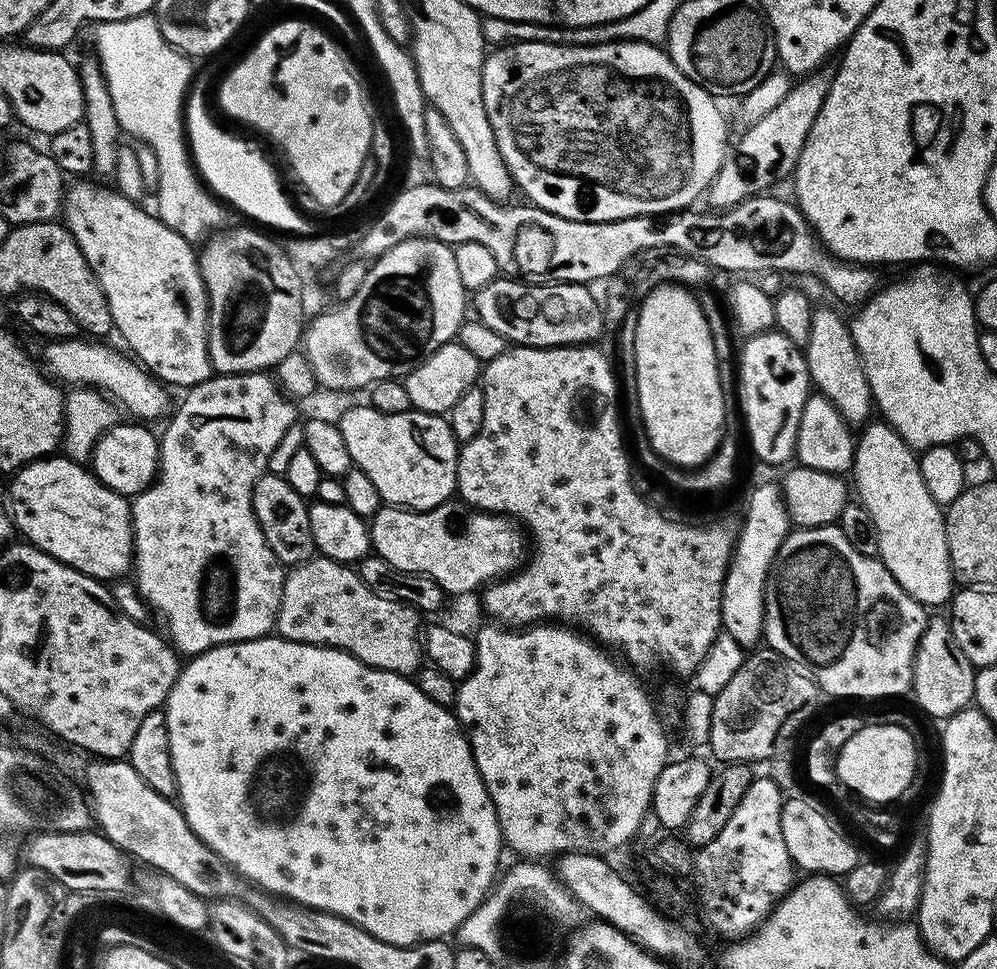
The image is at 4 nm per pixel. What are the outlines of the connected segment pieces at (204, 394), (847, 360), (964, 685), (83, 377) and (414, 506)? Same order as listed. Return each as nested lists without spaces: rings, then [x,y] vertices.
[[[267,371],[263,372],[229,372],[227,374],[213,374],[209,380],[196,384],[190,389],[187,389],[183,393],[184,401],[175,408],[171,413],[172,421],[164,428],[164,436],[159,437],[158,443],[160,445],[160,467],[158,469],[158,475],[152,485],[144,492],[140,493],[139,496],[135,497],[131,501],[132,506],[132,554],[134,557],[134,583],[138,591],[140,591],[140,597],[143,598],[144,603],[148,605],[149,609],[153,613],[161,612],[164,615],[164,624],[168,627],[166,631],[167,639],[170,641],[173,648],[176,649],[177,653],[185,654],[199,654],[205,652],[207,648],[217,648],[220,644],[237,644],[243,640],[259,640],[261,636],[267,636],[275,629],[276,626],[276,615],[280,609],[280,603],[282,602],[282,586],[284,585],[284,577],[286,575],[285,565],[281,564],[280,560],[274,554],[274,550],[270,550],[270,546],[266,542],[266,538],[262,534],[262,530],[258,526],[258,518],[254,514],[252,509],[252,491],[254,486],[260,481],[260,476],[268,472],[268,459],[270,454],[274,454],[274,446],[278,446],[278,441],[282,439],[282,434],[286,434],[286,430],[290,430],[292,424],[297,423],[298,416],[296,416],[296,408],[291,399],[282,391],[280,385]]]
[[[817,307],[813,311],[806,345],[806,359],[808,378],[815,391],[835,406],[846,423],[850,426],[863,426],[869,423],[871,416],[868,415],[873,415],[874,412],[872,391],[858,350],[854,346],[849,321],[843,320],[834,309]]]
[[[933,615],[924,627],[922,638],[916,647],[916,657],[912,663],[911,695],[916,695],[916,704],[937,722],[958,714],[973,703],[976,694],[977,669],[962,654],[962,646],[954,642],[952,625],[947,619]]]
[[[77,338],[75,340],[50,340],[47,341],[43,347],[44,360],[42,359],[42,368],[53,381],[59,382],[64,386],[95,386],[97,389],[103,390],[107,393],[109,397],[115,398],[119,401],[122,408],[122,403],[124,403],[125,410],[132,415],[129,417],[135,418],[140,422],[152,422],[148,420],[156,420],[164,411],[166,411],[165,413],[169,411],[169,389],[165,387],[161,381],[157,380],[143,364],[133,359],[131,355],[125,354],[125,356],[123,356],[118,349],[107,348],[107,346],[104,345],[104,342],[93,342],[88,338]]]
[[[365,406],[346,409],[338,425],[353,465],[374,482],[385,505],[425,512],[453,499],[460,448],[443,415],[415,410],[382,414]]]

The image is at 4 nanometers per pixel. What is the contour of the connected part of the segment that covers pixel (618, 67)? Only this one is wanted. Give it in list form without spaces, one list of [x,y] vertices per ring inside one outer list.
[[[618,40],[598,45],[551,44],[546,41],[515,41],[489,51],[482,69],[482,94],[490,126],[502,158],[512,175],[512,183],[529,196],[535,207],[574,222],[601,224],[611,220],[625,220],[631,216],[659,216],[687,209],[696,199],[703,197],[709,185],[722,168],[729,151],[728,124],[712,93],[698,86],[682,70],[678,70],[672,57],[663,47],[644,41]]]

